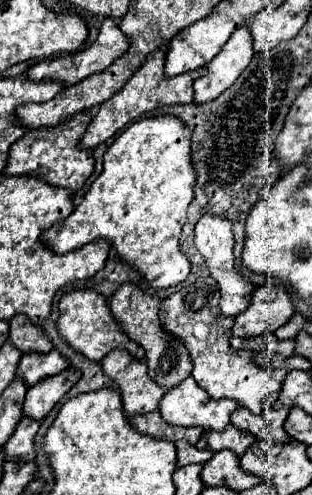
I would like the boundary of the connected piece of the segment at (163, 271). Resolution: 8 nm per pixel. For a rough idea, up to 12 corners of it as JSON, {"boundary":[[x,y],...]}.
{"boundary":[[133,122],[63,226],[67,254],[107,240],[153,290],[181,284],[195,184],[189,130]]}

